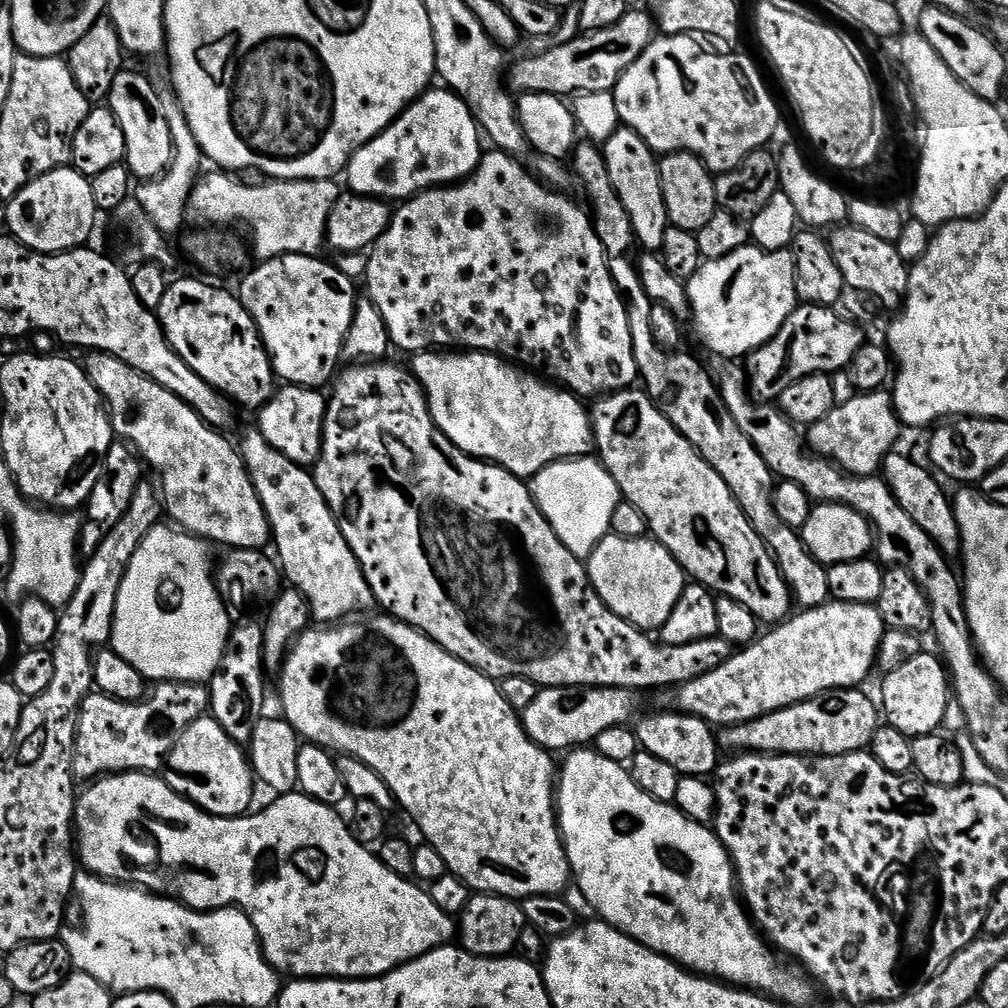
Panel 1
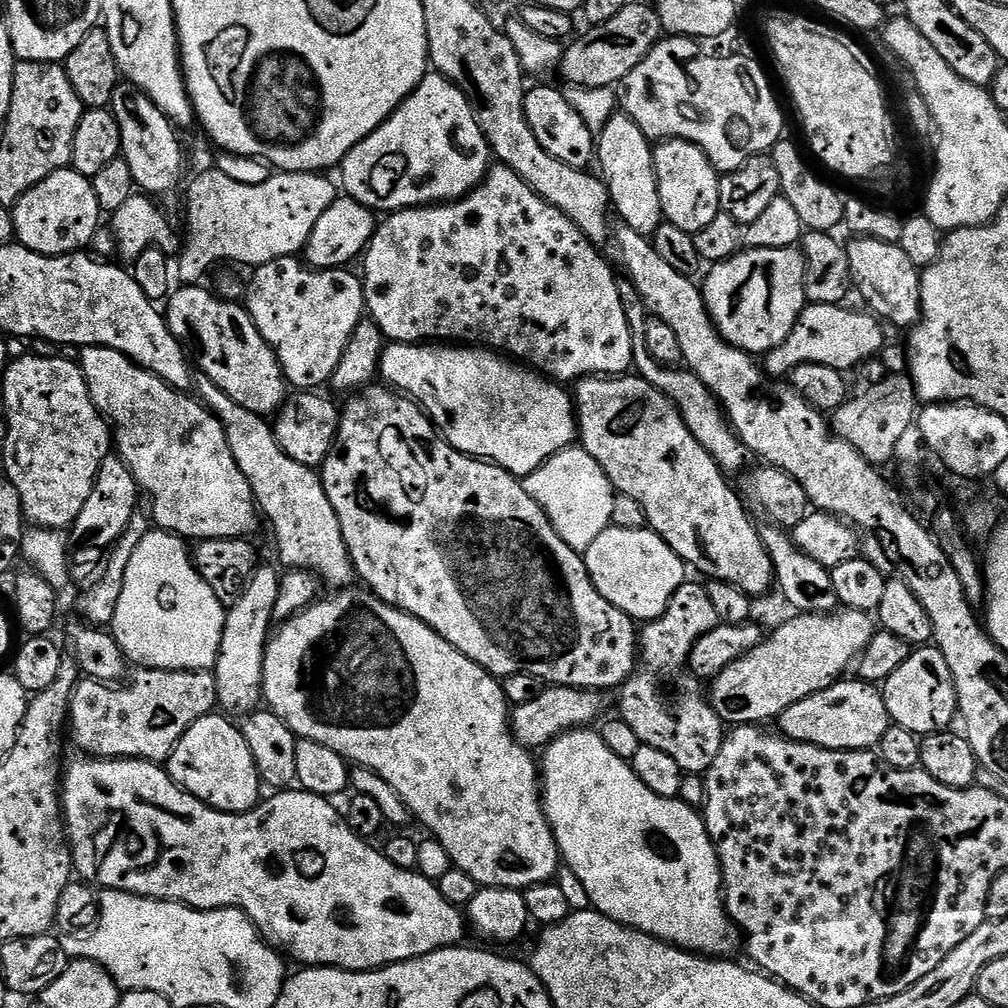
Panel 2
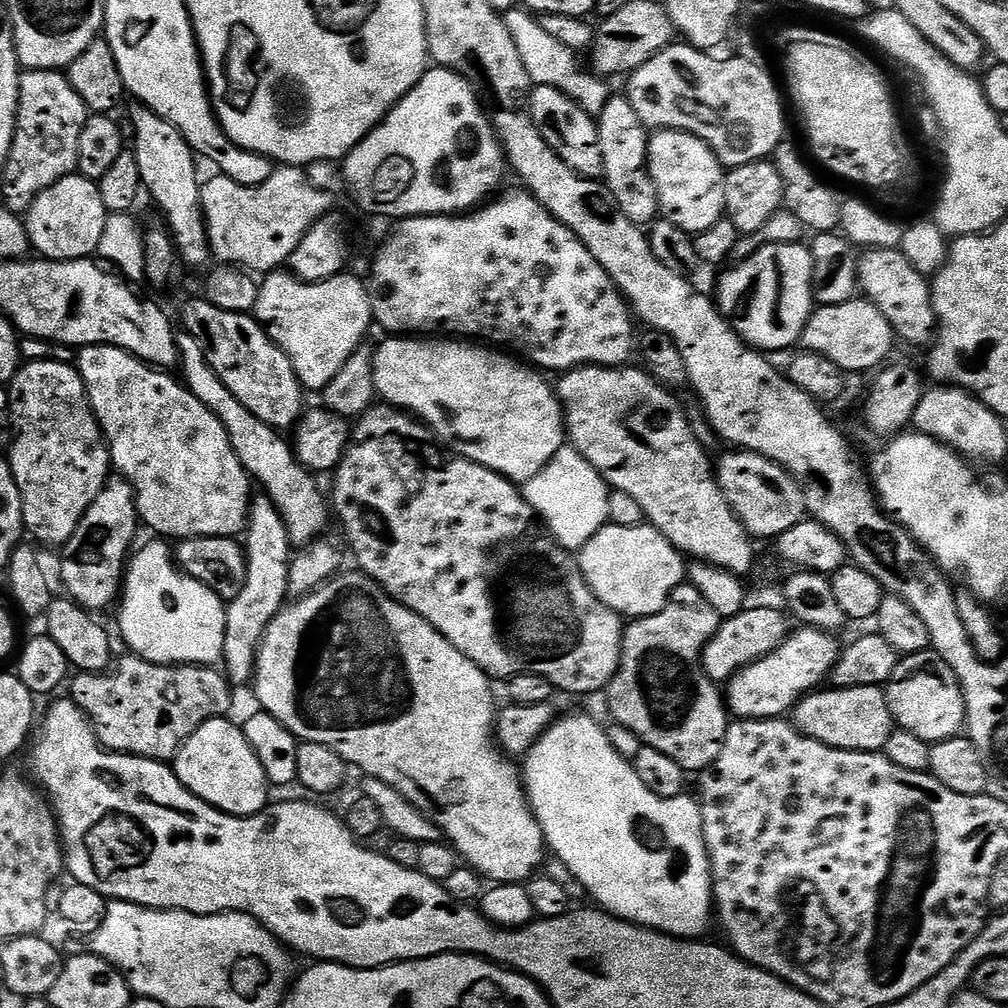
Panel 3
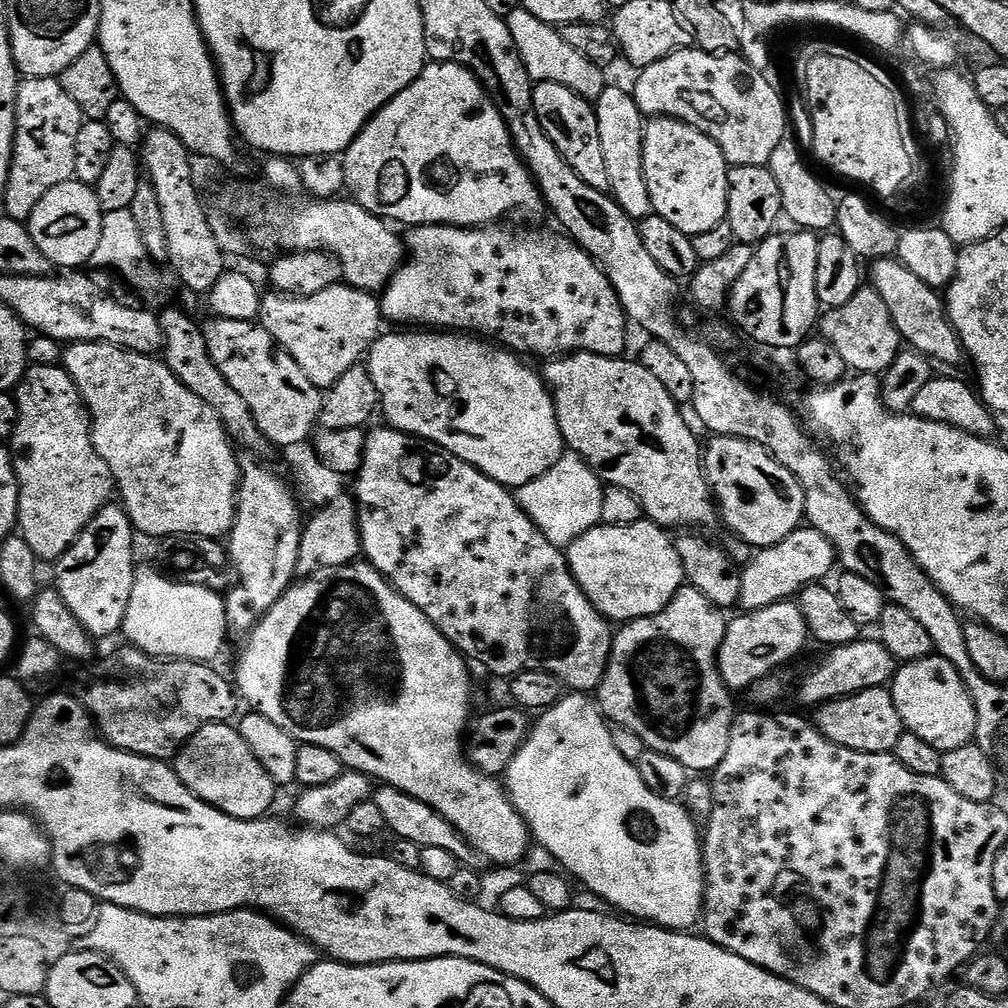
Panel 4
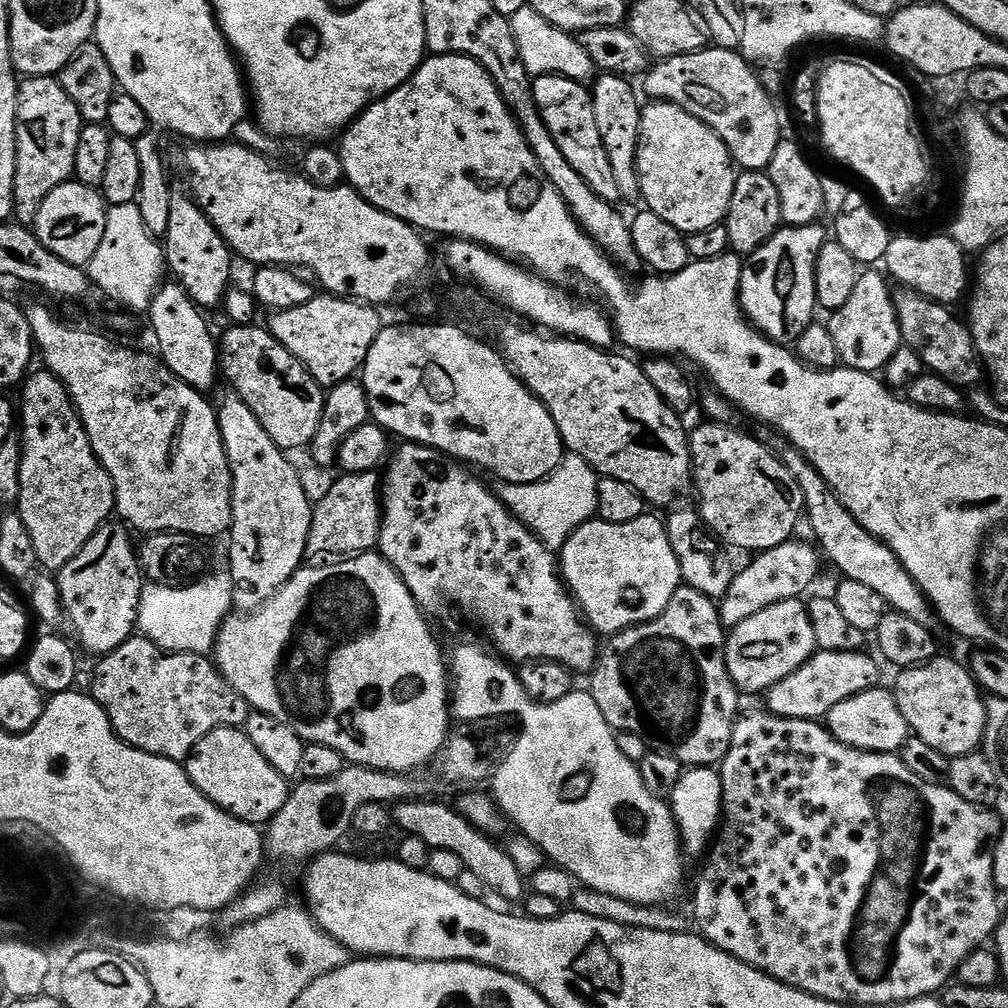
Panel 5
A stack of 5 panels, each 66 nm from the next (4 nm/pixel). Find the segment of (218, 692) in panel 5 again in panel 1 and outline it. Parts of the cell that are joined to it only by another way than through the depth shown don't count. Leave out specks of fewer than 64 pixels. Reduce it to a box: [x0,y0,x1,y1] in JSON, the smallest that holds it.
[72,680,210,782]

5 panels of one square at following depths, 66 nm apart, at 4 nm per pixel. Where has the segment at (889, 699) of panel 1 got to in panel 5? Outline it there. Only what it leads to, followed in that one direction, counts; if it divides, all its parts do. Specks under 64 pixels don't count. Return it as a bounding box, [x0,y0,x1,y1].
[894,654,988,758]

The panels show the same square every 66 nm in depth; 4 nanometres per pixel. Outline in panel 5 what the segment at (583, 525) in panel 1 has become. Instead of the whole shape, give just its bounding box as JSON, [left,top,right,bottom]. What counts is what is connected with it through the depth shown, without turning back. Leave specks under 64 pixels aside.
[498,455,598,550]

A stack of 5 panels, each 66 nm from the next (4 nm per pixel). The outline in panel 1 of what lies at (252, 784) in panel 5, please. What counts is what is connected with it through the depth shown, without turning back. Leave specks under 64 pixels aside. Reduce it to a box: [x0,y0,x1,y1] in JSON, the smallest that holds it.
[166,718,254,816]

